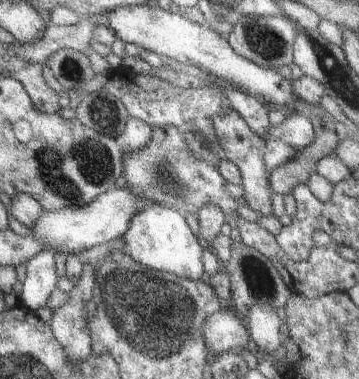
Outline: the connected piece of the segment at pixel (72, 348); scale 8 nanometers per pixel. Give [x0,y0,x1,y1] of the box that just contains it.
[47,256,110,363]

